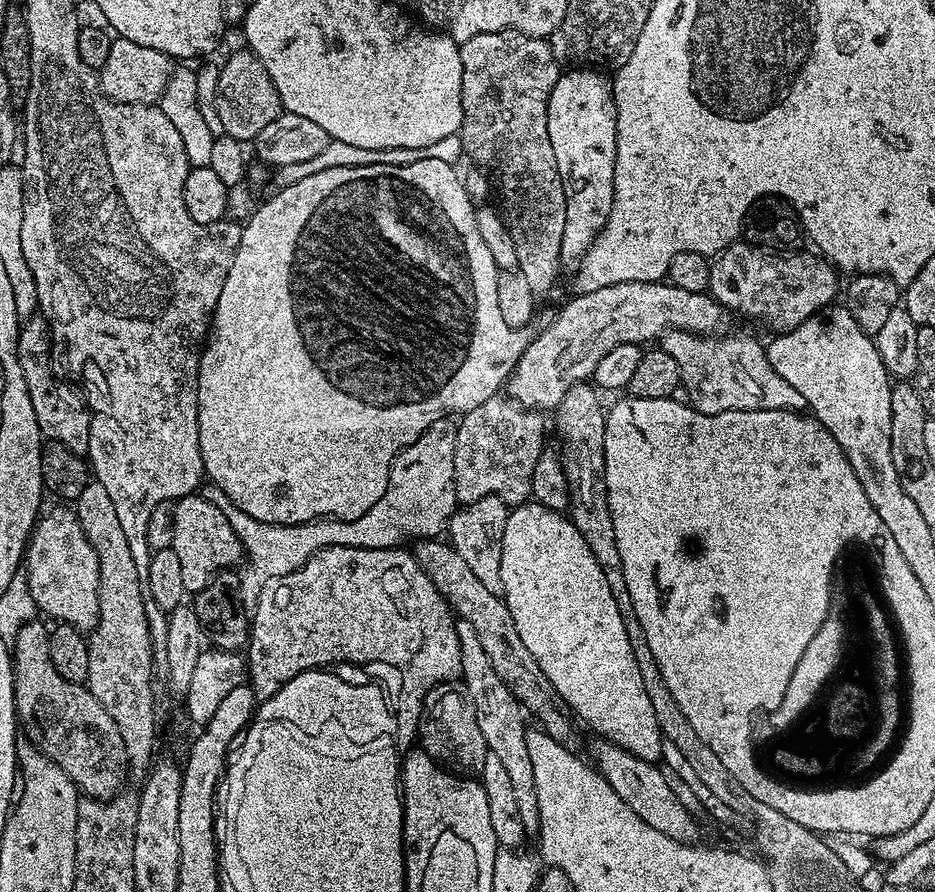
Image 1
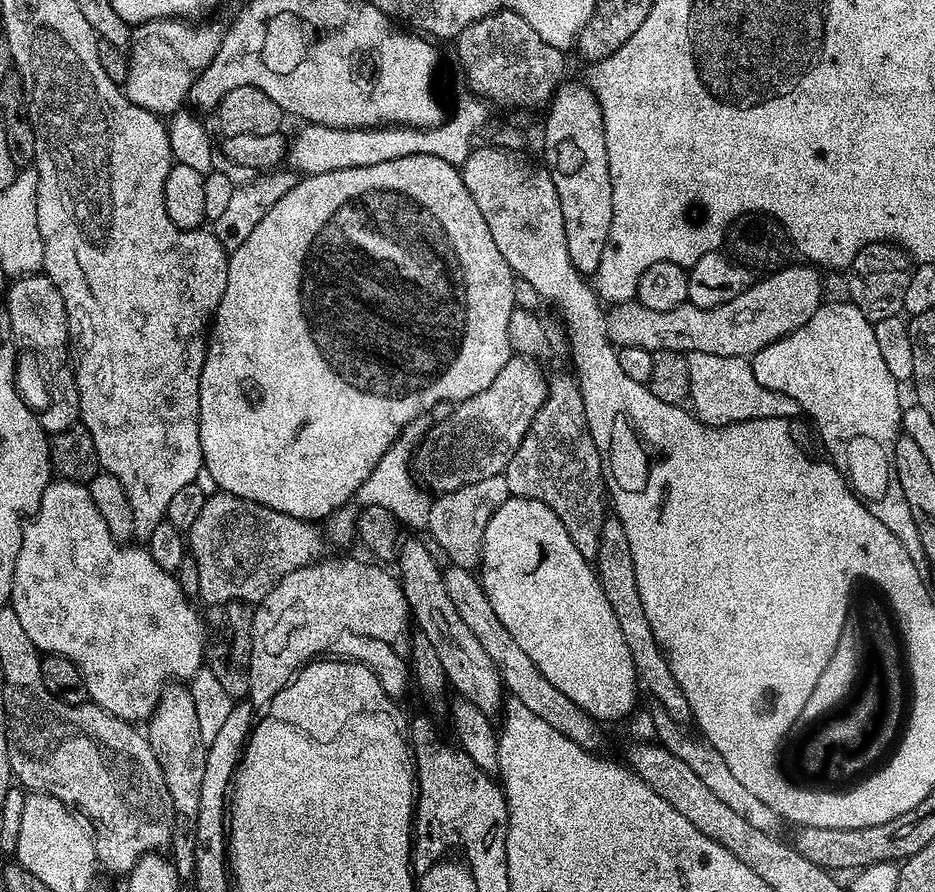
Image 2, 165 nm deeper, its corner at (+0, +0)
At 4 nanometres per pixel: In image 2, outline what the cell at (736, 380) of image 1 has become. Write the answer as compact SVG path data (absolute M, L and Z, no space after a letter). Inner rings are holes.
M687 353L690 366L690 390L694 398L694 415L703 424L717 428L723 424L737 424L758 418L778 418L791 421L801 415L798 402L781 392L766 390L754 378L751 363L743 356L719 356L718 354Z

